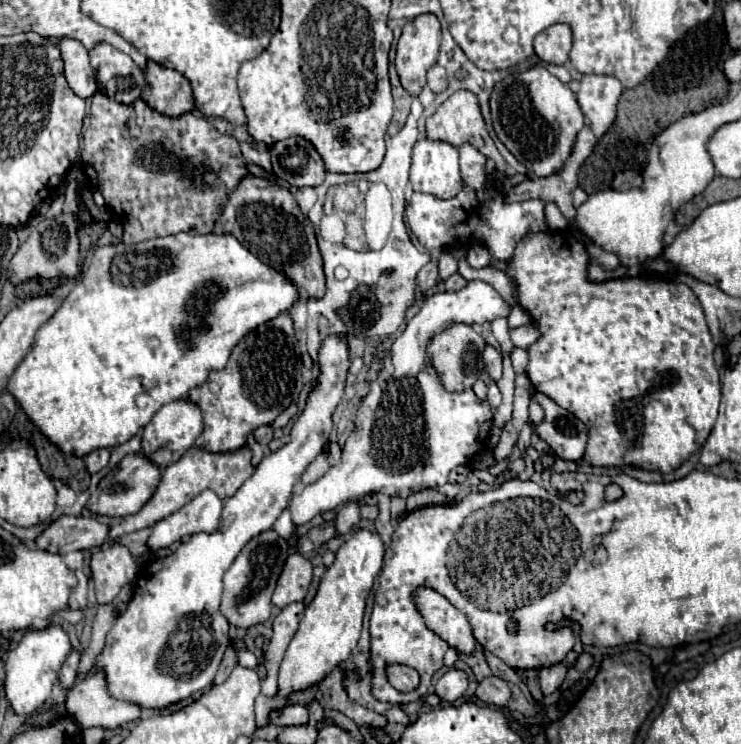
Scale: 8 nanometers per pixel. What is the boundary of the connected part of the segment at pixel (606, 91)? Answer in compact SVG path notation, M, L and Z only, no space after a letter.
M583 75L581 87L577 91L577 101L591 121L593 133L601 137L615 119L615 105L623 85L619 79L609 75Z

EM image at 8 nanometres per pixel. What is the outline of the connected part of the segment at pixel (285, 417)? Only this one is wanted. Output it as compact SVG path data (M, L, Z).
M295 403L289 405L289 407L287 407L287 409L285 409L277 419L275 419L275 425L273 425L273 427L275 427L275 429L277 429L277 427L285 427L285 425L287 425L287 423L297 415L297 413L299 413L297 405L295 405Z

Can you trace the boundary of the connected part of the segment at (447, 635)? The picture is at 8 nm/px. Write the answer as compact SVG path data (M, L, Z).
M419 589L415 593L415 603L425 617L427 627L435 631L441 639L445 639L449 647L465 655L471 655L475 651L477 641L471 623L443 595L433 589Z

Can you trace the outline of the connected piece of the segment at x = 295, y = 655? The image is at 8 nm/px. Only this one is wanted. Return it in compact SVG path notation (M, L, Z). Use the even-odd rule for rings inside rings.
M357 529L351 539L339 547L333 565L327 567L325 575L321 577L319 591L299 623L299 631L287 647L279 669L277 695L273 699L259 695L255 701L255 715L259 727L267 725L267 717L273 709L281 709L285 705L289 693L319 683L325 675L331 673L333 667L337 667L337 663L345 661L351 655L361 635L361 621L367 597L371 593L375 577L383 567L383 555L385 545L381 535L377 531L367 529Z

